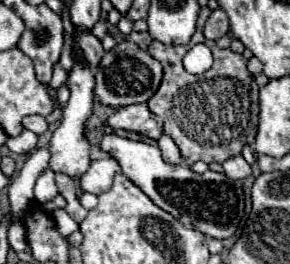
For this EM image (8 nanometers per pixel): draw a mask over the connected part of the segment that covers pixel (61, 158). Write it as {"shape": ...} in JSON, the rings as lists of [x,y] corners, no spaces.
{"shape":[[[77,57],[73,61],[73,67],[69,71],[69,81],[67,81],[67,87],[69,87],[69,103],[65,105],[63,109],[63,119],[61,119],[61,125],[53,131],[53,137],[51,137],[51,143],[49,143],[49,151],[51,151],[51,161],[49,161],[49,167],[55,171],[55,173],[65,173],[69,175],[71,179],[79,179],[87,169],[89,169],[89,141],[85,139],[85,123],[89,121],[91,113],[93,113],[93,99],[95,99],[95,77],[91,73],[91,69],[83,63],[81,57]]]}

